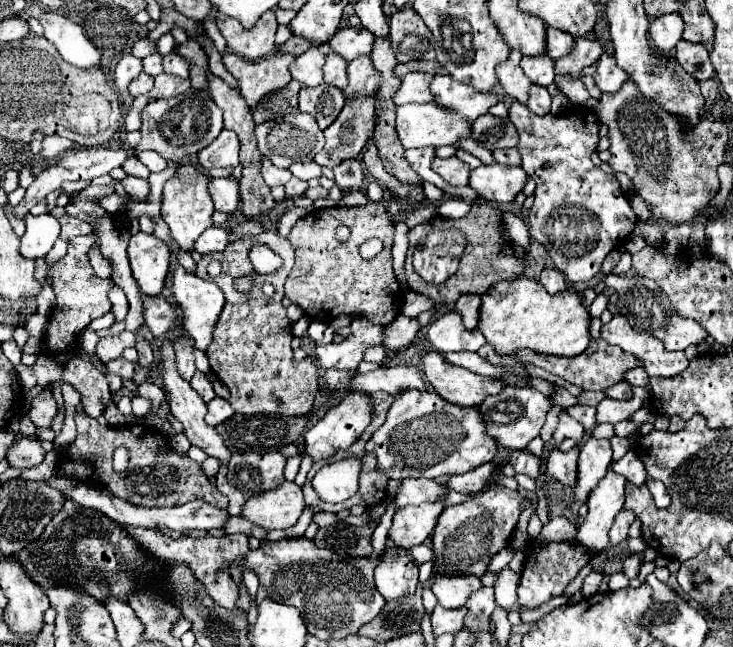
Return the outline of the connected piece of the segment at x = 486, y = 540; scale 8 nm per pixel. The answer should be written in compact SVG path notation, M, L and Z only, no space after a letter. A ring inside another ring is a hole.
M491 485L491 489L471 495L465 503L447 507L433 531L433 551L437 573L445 575L477 575L487 571L489 559L507 547L507 541L521 515L523 497L503 485Z

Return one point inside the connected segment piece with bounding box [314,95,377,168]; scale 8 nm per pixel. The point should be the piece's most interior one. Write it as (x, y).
(346, 136)

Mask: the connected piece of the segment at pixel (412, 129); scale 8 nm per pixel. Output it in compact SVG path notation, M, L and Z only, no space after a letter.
M411 103L397 107L397 133L405 149L411 147L441 147L441 145L455 145L461 139L471 137L471 123L463 117L457 115L451 109L445 109L437 103Z

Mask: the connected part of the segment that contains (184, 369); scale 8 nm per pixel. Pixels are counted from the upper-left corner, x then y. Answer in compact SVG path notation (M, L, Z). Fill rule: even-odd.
M181 337L175 345L175 365L179 375L185 381L191 381L195 373L195 355L193 355L193 341L189 337Z

